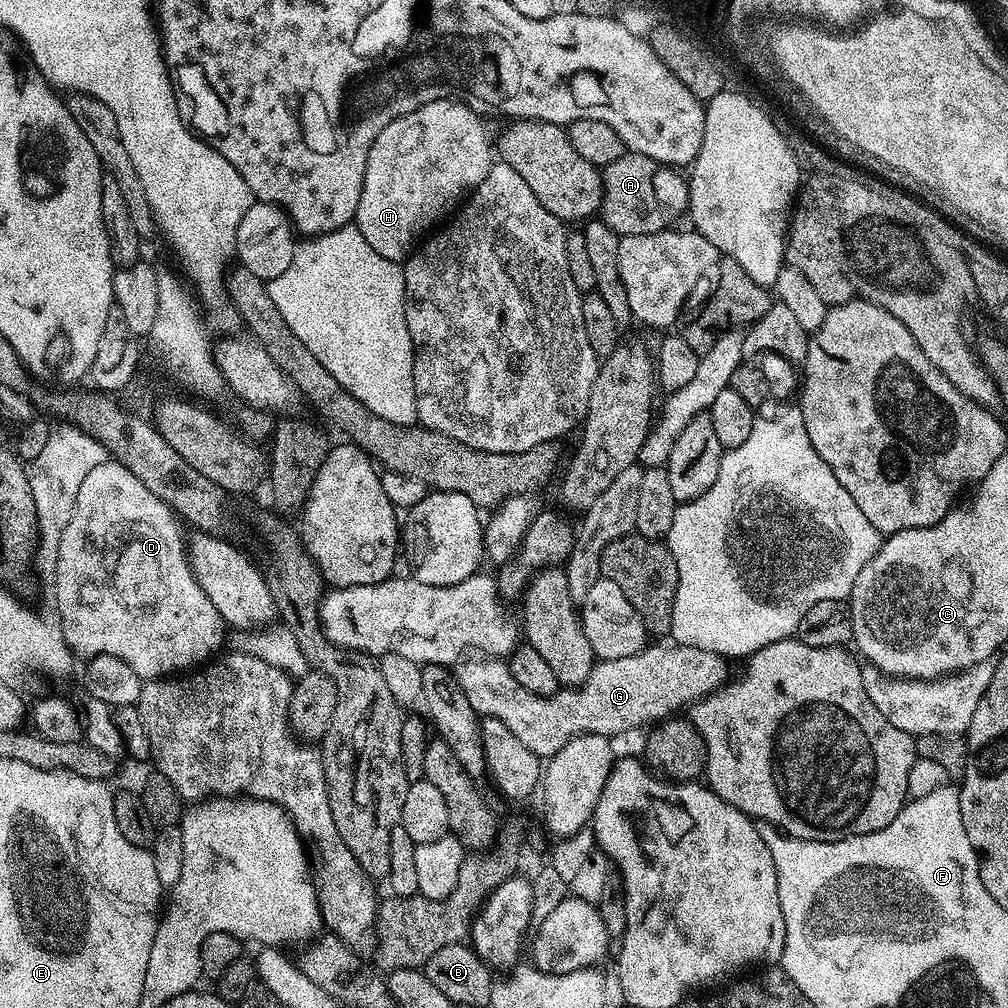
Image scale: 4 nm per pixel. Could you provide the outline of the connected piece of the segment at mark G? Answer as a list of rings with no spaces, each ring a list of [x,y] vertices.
[[[662,642],[660,646],[647,645],[643,651],[630,658],[618,658],[597,661],[587,676],[587,682],[576,687],[566,686],[555,692],[554,695],[540,696],[531,694],[523,689],[510,672],[507,661],[500,658],[487,658],[474,656],[463,659],[454,670],[456,681],[462,686],[463,693],[474,707],[480,717],[498,718],[513,731],[514,736],[520,742],[525,743],[534,754],[541,759],[549,759],[557,753],[568,741],[574,737],[583,736],[586,733],[594,733],[596,736],[616,736],[636,730],[646,724],[647,726],[659,723],[667,719],[674,712],[685,706],[704,699],[712,692],[716,692],[721,685],[728,682],[729,661],[713,651],[701,650],[698,647],[688,647],[685,644],[669,644]]]

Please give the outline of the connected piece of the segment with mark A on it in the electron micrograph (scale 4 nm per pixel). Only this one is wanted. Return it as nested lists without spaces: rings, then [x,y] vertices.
[[[625,151],[618,162],[610,162],[602,170],[604,177],[604,202],[602,205],[603,219],[610,230],[622,236],[645,236],[665,231],[665,209],[656,197],[658,179],[656,161],[646,158],[646,154]]]

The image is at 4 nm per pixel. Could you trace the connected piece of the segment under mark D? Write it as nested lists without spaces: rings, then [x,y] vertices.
[[[109,458],[102,466],[94,466],[94,470],[90,470],[90,474],[86,474],[86,478],[82,478],[76,509],[66,526],[66,534],[62,534],[62,542],[58,546],[58,562],[54,577],[56,612],[60,615],[58,632],[64,637],[64,643],[72,651],[73,657],[91,658],[101,654],[110,654],[114,658],[122,658],[122,662],[126,662],[126,666],[130,666],[130,670],[134,670],[134,674],[138,674],[141,681],[146,681],[187,673],[189,670],[211,661],[221,651],[219,648],[220,643],[224,640],[226,625],[221,620],[214,603],[210,602],[210,598],[206,596],[205,590],[202,590],[202,586],[199,585],[192,573],[186,551],[186,533],[184,534],[180,527],[182,527],[181,521],[172,511],[172,507],[166,502],[162,502],[162,498],[150,494],[150,490],[146,490],[146,486],[142,486],[142,482],[138,482],[138,478],[134,478],[134,474],[130,474],[130,470],[126,470],[126,466],[117,464],[115,460]]]

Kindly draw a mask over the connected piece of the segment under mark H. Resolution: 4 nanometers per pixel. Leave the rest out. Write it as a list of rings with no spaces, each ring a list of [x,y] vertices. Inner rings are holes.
[[[449,98],[423,104],[418,110],[390,122],[390,126],[386,126],[386,130],[374,138],[374,146],[370,146],[366,162],[366,178],[356,220],[362,238],[366,238],[366,242],[370,242],[370,246],[382,254],[382,258],[403,261],[413,251],[414,238],[431,233],[437,225],[447,221],[465,203],[466,198],[476,191],[482,178],[486,178],[491,170],[494,163],[493,141],[492,144],[488,141],[488,132],[479,114],[467,108],[472,107],[467,103],[460,103],[464,102]]]

